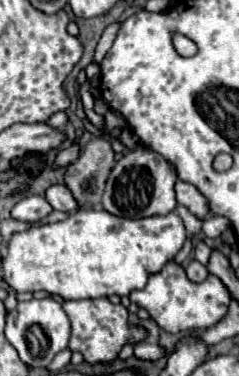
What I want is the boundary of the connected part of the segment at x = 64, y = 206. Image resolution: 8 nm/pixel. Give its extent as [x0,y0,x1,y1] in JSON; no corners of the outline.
[46,184,78,212]

